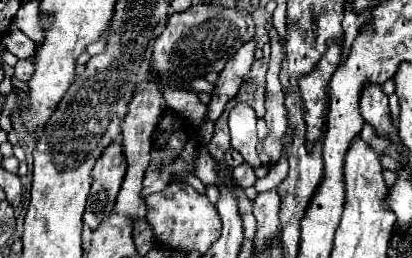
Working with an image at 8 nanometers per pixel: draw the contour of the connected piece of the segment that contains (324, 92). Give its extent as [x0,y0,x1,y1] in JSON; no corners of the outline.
[298,42,344,144]

